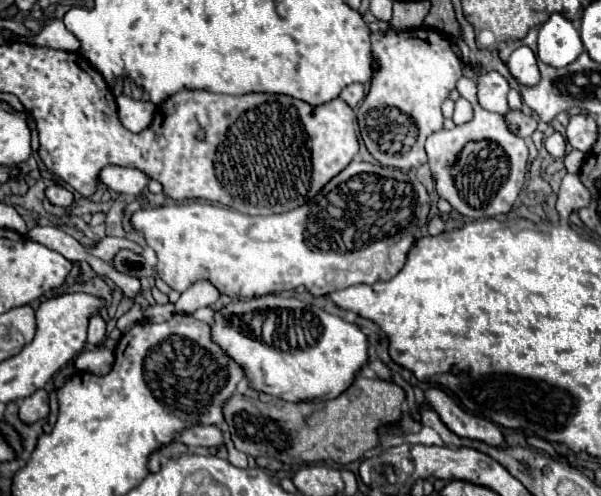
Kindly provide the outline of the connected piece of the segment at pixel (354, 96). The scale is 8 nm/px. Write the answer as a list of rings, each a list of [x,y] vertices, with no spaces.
[[[351,83],[341,91],[341,99],[347,101],[353,109],[357,109],[357,105],[363,101],[365,97],[365,87],[361,83]]]

